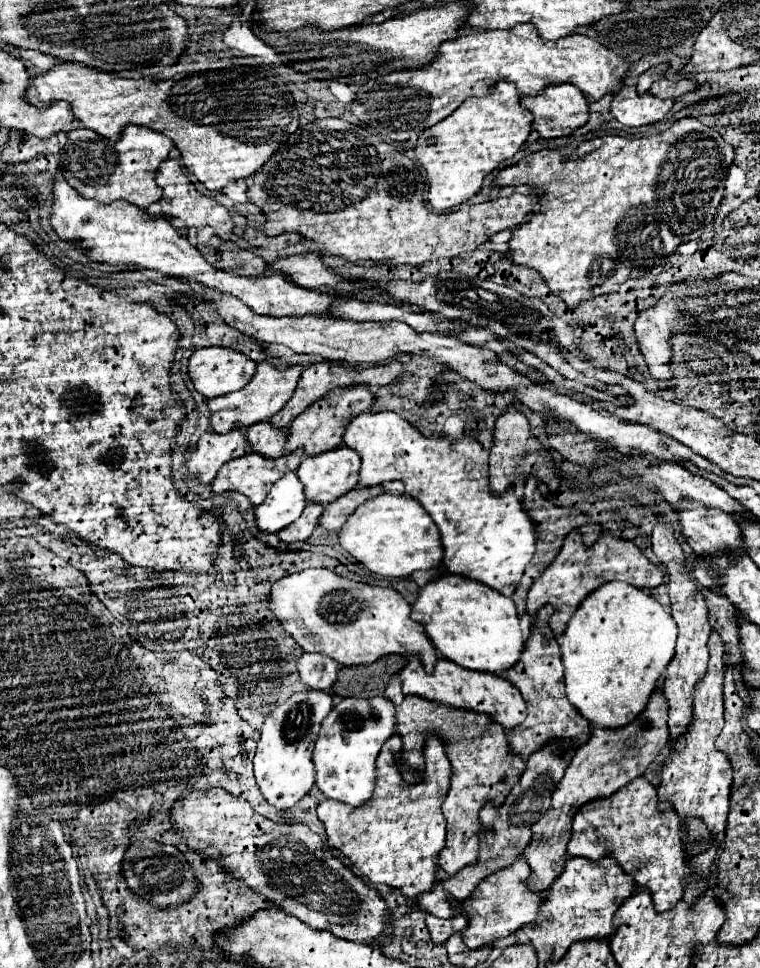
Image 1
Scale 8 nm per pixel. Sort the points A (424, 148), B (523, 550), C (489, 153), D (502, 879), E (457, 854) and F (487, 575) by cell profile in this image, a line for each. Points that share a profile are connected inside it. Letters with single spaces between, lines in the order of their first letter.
A C
B F
D
E

